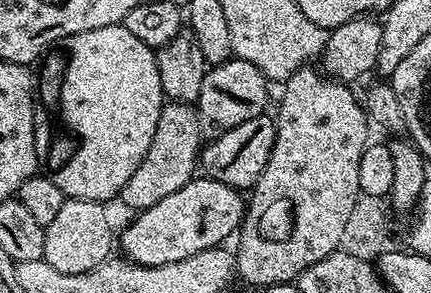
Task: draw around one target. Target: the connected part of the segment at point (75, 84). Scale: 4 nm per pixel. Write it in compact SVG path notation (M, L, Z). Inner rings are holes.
M123 24L108 26L107 28L95 28L91 32L74 34L68 39L69 63L65 66L65 75L61 78L61 91L58 94L49 94L45 98L45 107L34 109L33 127L35 128L35 144L37 145L37 161L43 167L44 173L65 193L66 198L82 198L92 202L108 203L108 198L116 199L121 193L123 184L131 180L131 172L139 168L143 156L147 156L147 148L151 148L151 140L155 136L155 124L159 124L161 108L166 101L165 93L159 84L159 68L154 47L143 44L143 40L131 36Z

